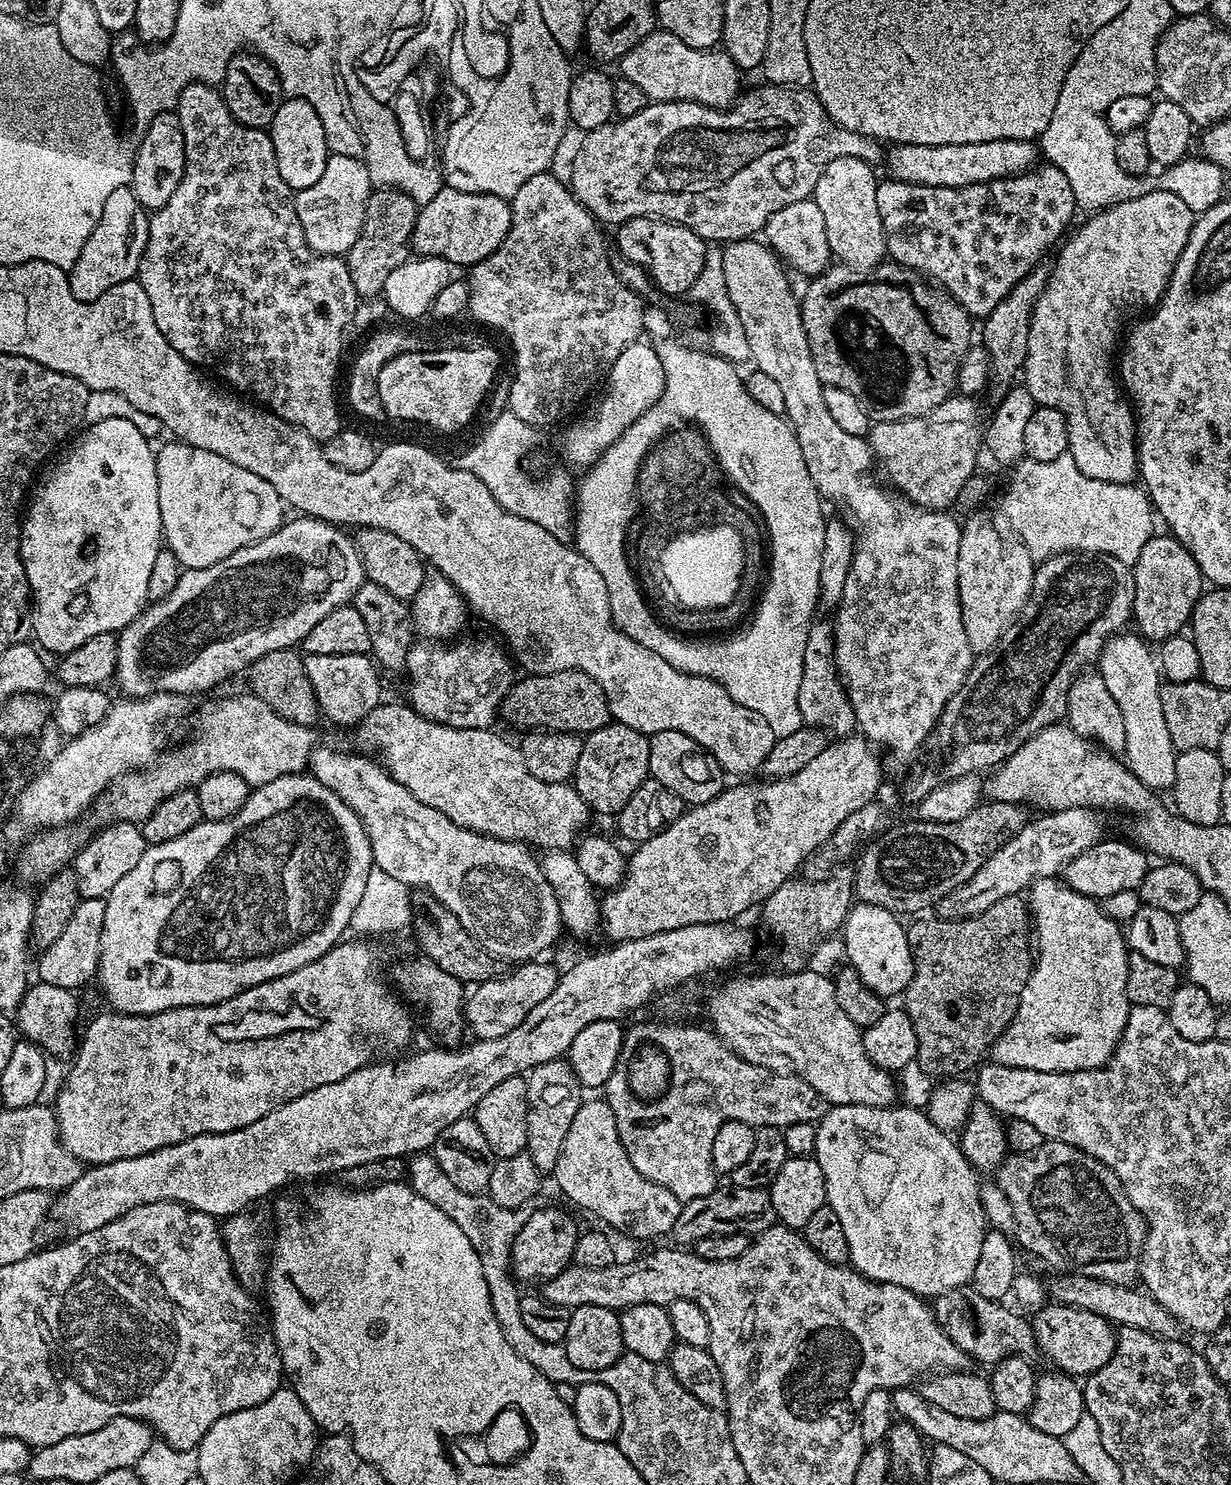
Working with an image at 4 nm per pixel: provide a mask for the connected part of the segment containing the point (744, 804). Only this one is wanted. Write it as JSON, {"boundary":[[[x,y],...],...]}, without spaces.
{"boundary":[[[853,734],[845,736],[837,739],[835,742],[829,743],[828,747],[822,750],[822,754],[818,754],[818,758],[814,758],[814,762],[802,766],[802,770],[798,770],[798,774],[787,776],[781,780],[760,782],[764,784],[740,784],[737,788],[728,786],[725,787],[719,796],[714,797],[710,802],[689,807],[673,824],[663,828],[657,836],[651,836],[650,839],[643,841],[637,847],[640,849],[633,856],[629,855],[627,857],[628,872],[624,876],[624,881],[617,888],[611,889],[605,895],[608,897],[605,900],[603,897],[600,904],[602,932],[604,928],[605,934],[612,939],[609,940],[612,942],[637,940],[638,938],[646,938],[650,934],[658,934],[662,930],[678,930],[682,926],[726,924],[740,918],[736,916],[742,915],[747,908],[752,908],[755,904],[756,907],[763,905],[768,896],[774,894],[774,890],[778,890],[778,886],[789,883],[789,880],[797,875],[795,872],[799,870],[800,863],[819,844],[827,845],[831,841],[834,830],[838,830],[838,826],[842,826],[842,822],[846,822],[846,818],[850,818],[850,814],[862,810],[862,806],[873,803],[877,799],[876,791],[880,788],[880,760],[876,757],[875,751],[877,752],[877,749],[869,741],[865,740],[863,735]]]}

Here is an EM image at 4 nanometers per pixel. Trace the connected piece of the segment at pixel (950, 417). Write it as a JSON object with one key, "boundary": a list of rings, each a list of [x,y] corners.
{"boundary":[[[954,394],[946,402],[942,402],[942,406],[934,406],[934,410],[930,414],[922,414],[921,416],[911,416],[905,420],[882,420],[871,425],[870,431],[866,437],[868,445],[872,448],[872,454],[878,468],[888,475],[887,483],[891,485],[895,491],[908,497],[912,503],[927,508],[929,510],[948,510],[956,504],[958,494],[962,490],[962,486],[966,486],[966,482],[977,471],[976,459],[979,458],[980,452],[982,456],[982,441],[984,438],[984,428],[982,427],[982,420],[980,424],[980,408],[975,404],[973,397],[968,394]]]}

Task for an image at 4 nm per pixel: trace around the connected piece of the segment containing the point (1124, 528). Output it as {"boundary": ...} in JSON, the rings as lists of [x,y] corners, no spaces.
{"boundary":[[[1067,454],[1054,462],[1024,458],[1011,472],[1012,480],[1007,481],[1006,487],[1016,498],[1020,494],[1020,498],[1028,502],[1028,506],[1022,508],[1026,518],[1030,516],[1028,553],[1037,561],[1064,553],[1103,554],[1117,556],[1123,564],[1131,566],[1138,554],[1142,554],[1142,546],[1154,535],[1152,502],[1147,491],[1135,483],[1115,484],[1086,478],[1074,458]]]}

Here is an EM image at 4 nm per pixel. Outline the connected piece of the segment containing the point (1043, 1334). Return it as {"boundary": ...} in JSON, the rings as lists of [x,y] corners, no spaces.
{"boundary":[[[1050,1302],[1031,1317],[1030,1323],[1036,1335],[1037,1349],[1041,1353],[1044,1351],[1063,1375],[1087,1378],[1106,1366],[1116,1352],[1117,1329],[1106,1318],[1090,1310]]]}

